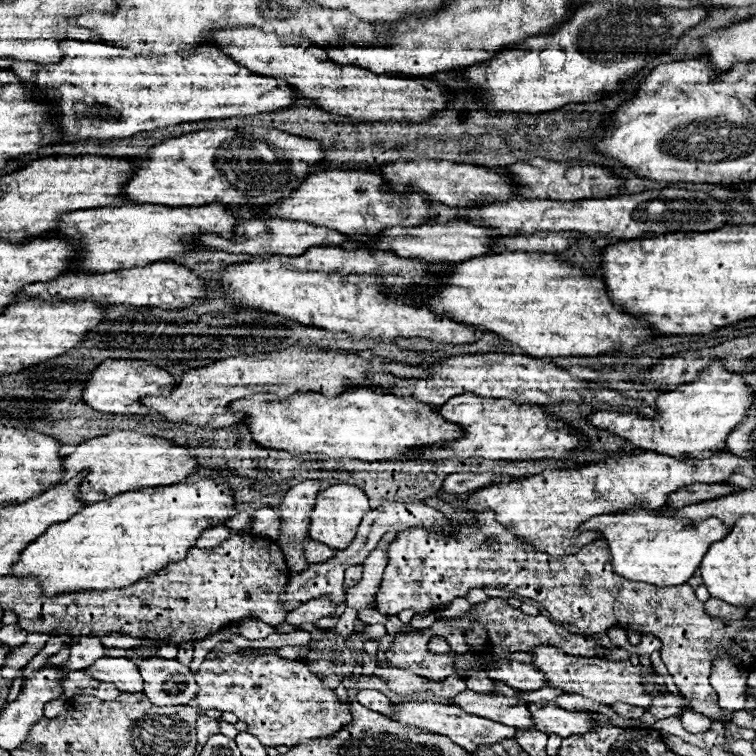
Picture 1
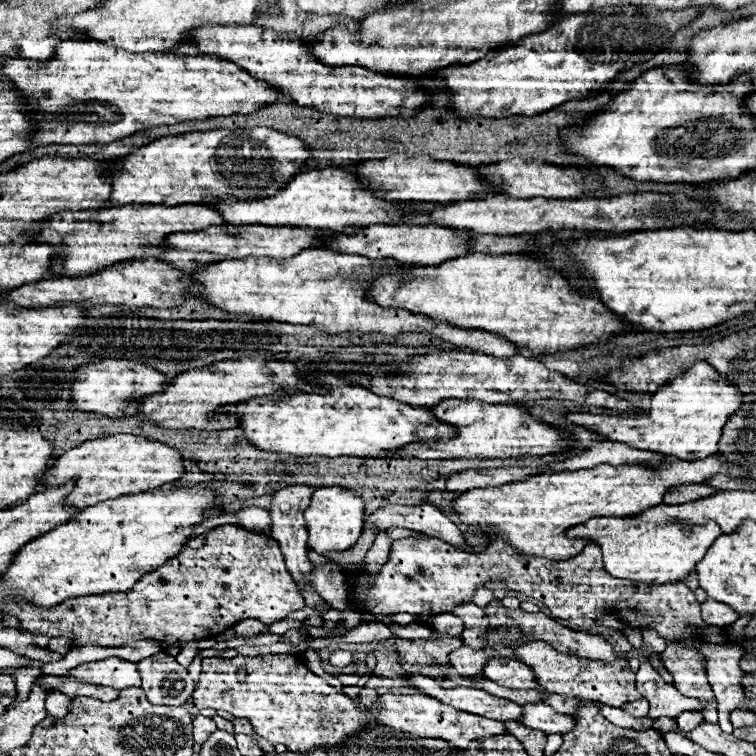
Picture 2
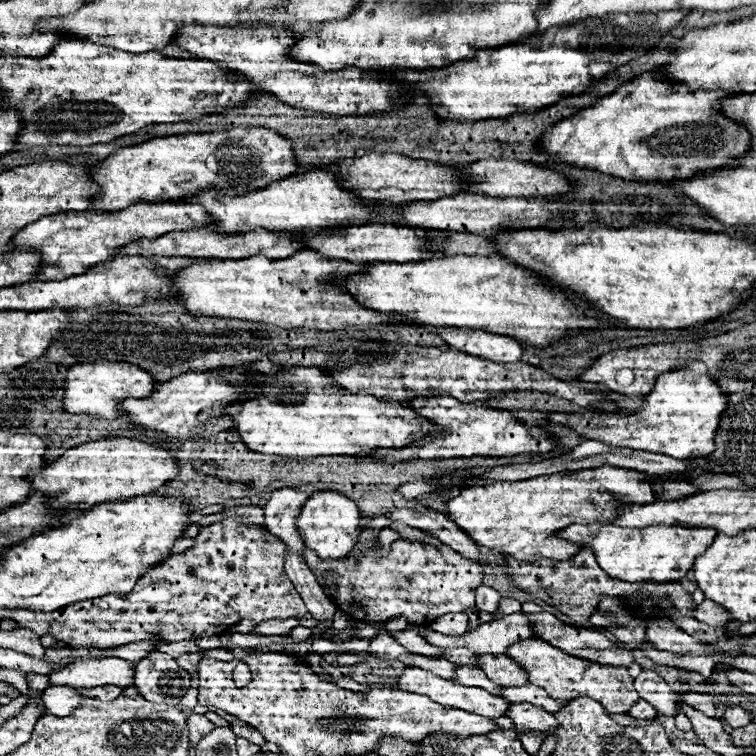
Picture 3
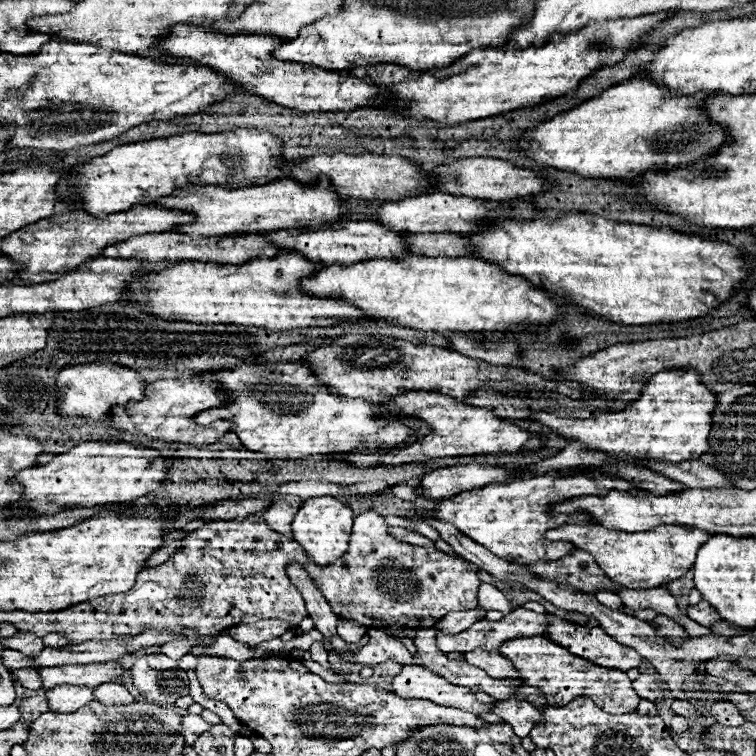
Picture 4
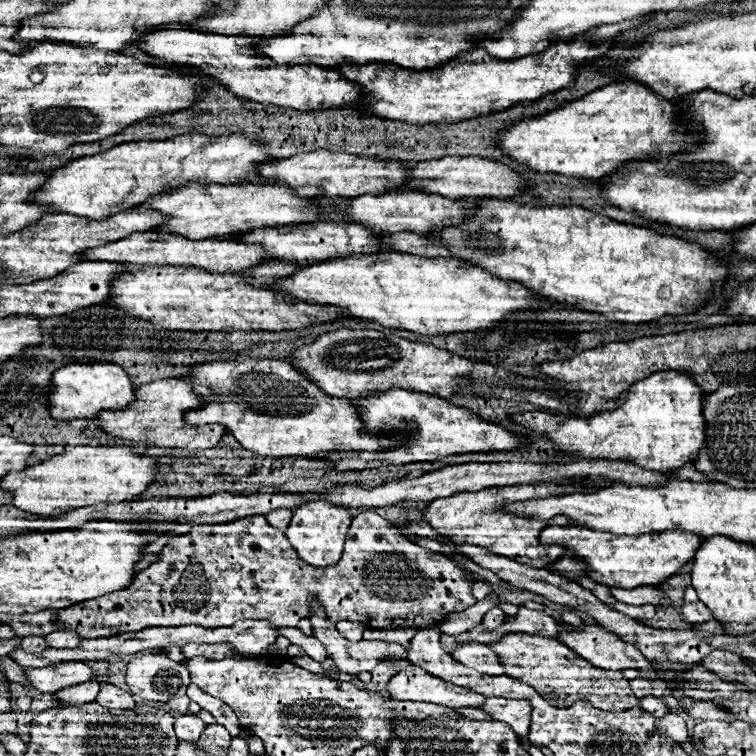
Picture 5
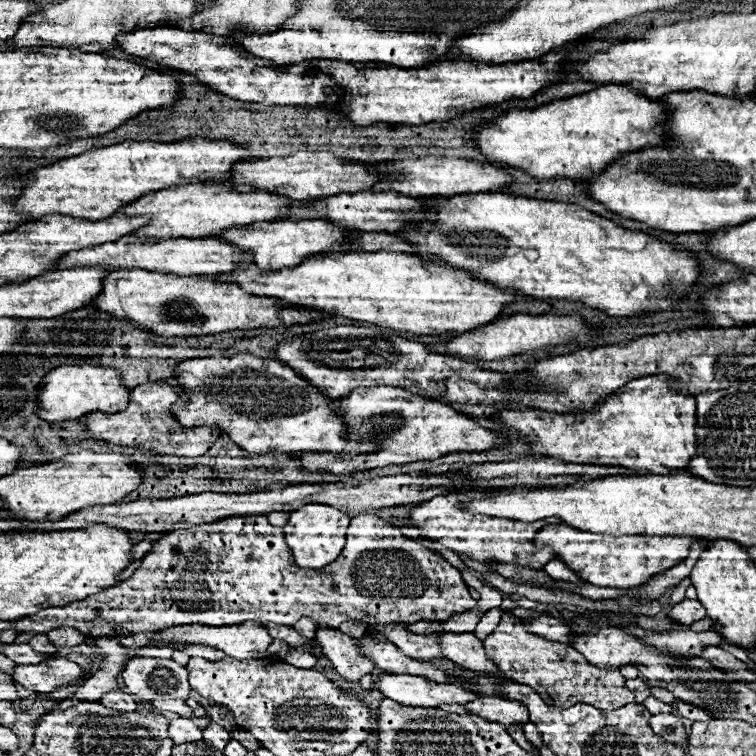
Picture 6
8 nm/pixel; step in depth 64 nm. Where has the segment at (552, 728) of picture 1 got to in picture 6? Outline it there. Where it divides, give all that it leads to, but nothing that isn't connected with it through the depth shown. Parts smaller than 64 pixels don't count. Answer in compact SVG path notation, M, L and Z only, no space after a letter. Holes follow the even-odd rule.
M486 696L486 698L478 698L478 700L464 704L464 706L476 716L480 716L484 720L500 722L504 726L524 726L524 724L528 724L528 708L518 700Z

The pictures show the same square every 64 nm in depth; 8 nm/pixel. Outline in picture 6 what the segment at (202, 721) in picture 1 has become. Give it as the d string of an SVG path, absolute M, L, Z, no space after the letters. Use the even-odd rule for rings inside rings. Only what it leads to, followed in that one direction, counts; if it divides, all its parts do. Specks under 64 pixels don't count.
M174 718L168 728L174 744L202 740L202 730L196 726L194 718Z

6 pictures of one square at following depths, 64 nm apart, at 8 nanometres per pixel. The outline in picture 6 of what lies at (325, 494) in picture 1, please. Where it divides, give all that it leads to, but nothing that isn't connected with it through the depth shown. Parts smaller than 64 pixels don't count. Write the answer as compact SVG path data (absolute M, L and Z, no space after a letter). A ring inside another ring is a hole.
M306 504L306 506L298 508L296 512L292 512L288 524L284 526L284 536L294 554L296 564L300 568L312 568L312 570L332 564L344 548L348 524L350 524L350 518L346 516L346 512L332 508L332 506Z

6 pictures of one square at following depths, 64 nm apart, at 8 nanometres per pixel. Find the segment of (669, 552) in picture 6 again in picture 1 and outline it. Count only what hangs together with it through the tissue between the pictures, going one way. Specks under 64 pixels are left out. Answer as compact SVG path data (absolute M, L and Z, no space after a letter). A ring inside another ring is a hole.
M632 508L620 514L602 514L594 516L580 526L578 532L598 530L604 540L608 540L608 548L612 554L614 572L624 576L626 580L646 582L658 588L678 586L688 582L688 578L698 570L698 564L706 556L708 548L726 538L730 528L720 520L682 520L678 516L664 516L660 510L652 508Z

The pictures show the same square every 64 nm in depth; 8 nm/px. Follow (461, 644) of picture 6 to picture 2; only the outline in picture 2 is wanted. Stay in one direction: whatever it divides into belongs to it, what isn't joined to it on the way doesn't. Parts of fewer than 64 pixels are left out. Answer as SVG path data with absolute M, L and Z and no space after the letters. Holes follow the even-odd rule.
M496 658L490 660L482 674L494 682L498 682L504 688L512 690L534 690L538 688L538 682L534 680L534 672L526 668L526 664L510 658Z

